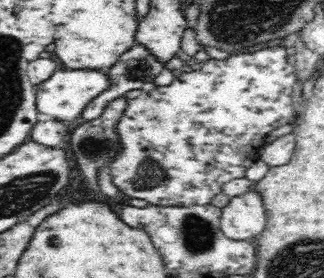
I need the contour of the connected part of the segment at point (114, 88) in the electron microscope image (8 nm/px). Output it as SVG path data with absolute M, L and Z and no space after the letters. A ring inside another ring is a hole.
M137 41L109 68L107 73L111 77L111 88L89 102L82 110L81 118L89 124L90 121L99 118L106 102L123 97L127 90L137 90L147 82L154 82L163 69L165 69L163 61L155 57L149 47Z

